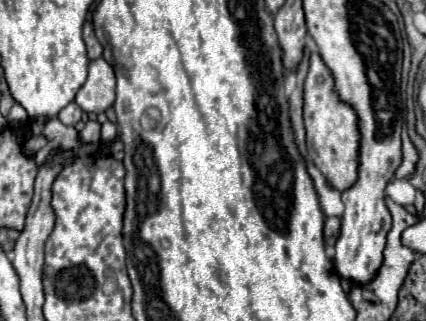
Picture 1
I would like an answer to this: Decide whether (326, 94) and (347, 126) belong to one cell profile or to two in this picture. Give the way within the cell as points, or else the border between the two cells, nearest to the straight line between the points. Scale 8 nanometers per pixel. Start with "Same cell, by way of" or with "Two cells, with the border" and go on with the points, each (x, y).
Same cell, by way of (348, 118)

